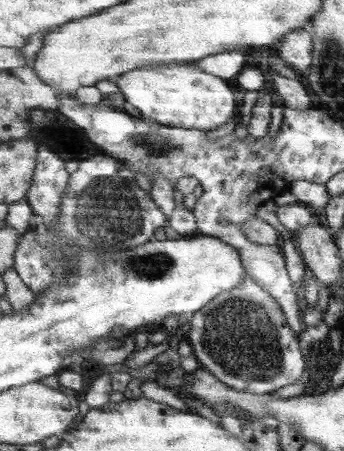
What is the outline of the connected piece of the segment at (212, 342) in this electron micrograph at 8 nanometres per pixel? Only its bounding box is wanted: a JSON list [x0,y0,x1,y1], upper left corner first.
[190,276,306,395]

